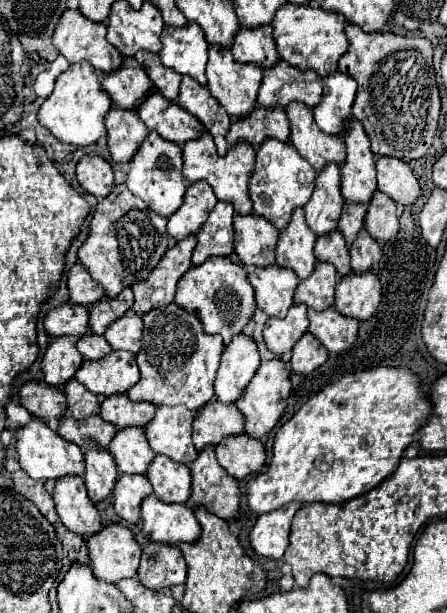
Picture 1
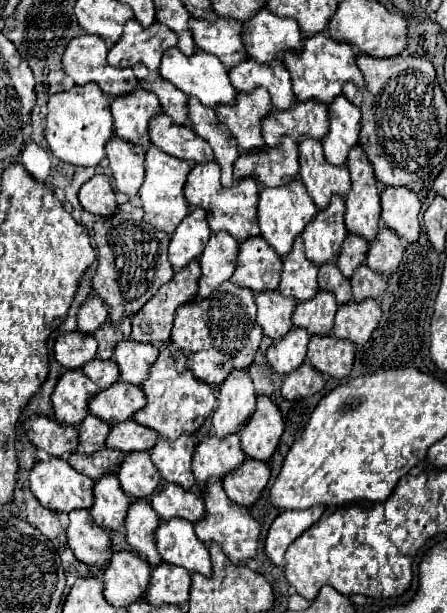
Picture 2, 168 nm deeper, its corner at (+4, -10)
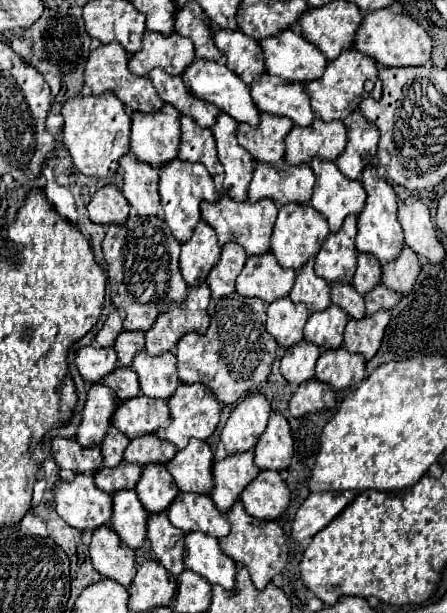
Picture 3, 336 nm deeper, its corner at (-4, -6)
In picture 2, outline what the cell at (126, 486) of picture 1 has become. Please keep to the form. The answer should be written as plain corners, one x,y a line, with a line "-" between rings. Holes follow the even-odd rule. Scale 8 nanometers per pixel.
134,500
126,516
126,540
136,552
144,554
152,566
162,562
154,540
154,532
158,524
160,524
160,516
152,510
152,506
148,502

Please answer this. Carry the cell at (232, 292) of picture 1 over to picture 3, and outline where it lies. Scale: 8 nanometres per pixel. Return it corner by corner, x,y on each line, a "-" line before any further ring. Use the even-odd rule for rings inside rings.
232,292
220,298
216,312
210,318
210,326
204,334
184,334
176,344
176,358
178,358
178,376
182,382
202,382
208,386
222,404
234,404
244,398
248,392
256,392
258,386
268,378
270,366
276,354
276,340
266,332
266,304
260,298
240,298
240,294

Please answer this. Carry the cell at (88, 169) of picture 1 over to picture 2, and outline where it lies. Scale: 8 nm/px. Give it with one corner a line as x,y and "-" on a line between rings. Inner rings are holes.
102,174
90,178
80,188
78,198
80,198
82,208
96,216
112,216
118,208
110,180
108,180
108,176
102,176

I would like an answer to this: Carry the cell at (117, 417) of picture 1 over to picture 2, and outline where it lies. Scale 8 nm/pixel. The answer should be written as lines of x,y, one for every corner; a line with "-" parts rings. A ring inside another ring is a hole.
132,420
132,422
120,422
120,426
112,426
106,446
120,450
124,454
148,452
154,448
156,440
158,440
158,434
154,430
148,430
146,426
140,426

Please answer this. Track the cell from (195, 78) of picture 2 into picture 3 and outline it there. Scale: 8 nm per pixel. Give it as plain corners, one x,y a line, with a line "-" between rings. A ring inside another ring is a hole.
194,60
188,66
188,70
184,70
182,80
184,80
184,86
188,86
190,94
194,94
196,98
206,100
214,106
220,106
236,122
248,122
250,126
258,124
258,110
250,98
250,88
244,86
244,82
240,82
240,78
236,78
236,74
232,74
232,70
228,70
228,66
224,66
220,62
212,62
212,60

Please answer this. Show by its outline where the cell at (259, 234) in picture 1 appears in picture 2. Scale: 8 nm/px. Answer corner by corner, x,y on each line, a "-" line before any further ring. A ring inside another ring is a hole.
252,238
252,242
240,244
240,254
236,270
230,278
240,288
250,288
252,292
276,290
282,276
282,260
274,254
272,246
264,238

